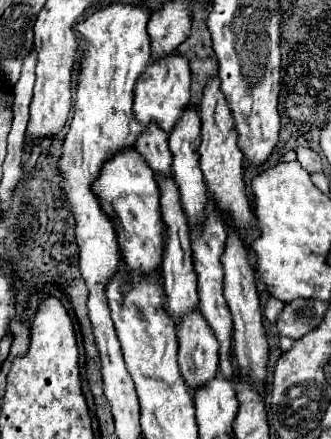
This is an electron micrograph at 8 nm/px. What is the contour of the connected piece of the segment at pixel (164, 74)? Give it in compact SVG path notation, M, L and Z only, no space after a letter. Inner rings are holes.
M173 52L165 58L159 58L151 62L145 72L139 76L139 82L135 84L135 100L133 100L133 110L135 118L147 126L151 120L165 130L171 132L175 122L179 120L179 114L183 114L183 108L189 104L189 86L191 86L191 76L189 76L189 60L181 56L179 52Z

